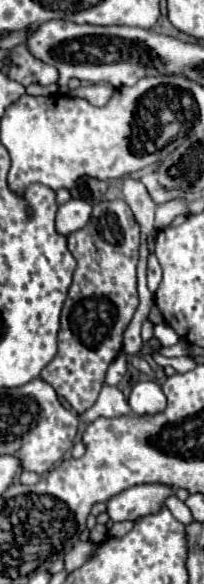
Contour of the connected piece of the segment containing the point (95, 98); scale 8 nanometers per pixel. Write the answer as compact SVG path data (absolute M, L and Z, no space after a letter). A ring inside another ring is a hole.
M94 84L94 86L80 86L76 90L70 90L68 94L84 98L94 106L104 106L110 100L112 92L114 92L114 88L108 86L108 84Z

